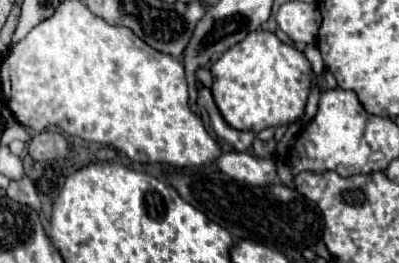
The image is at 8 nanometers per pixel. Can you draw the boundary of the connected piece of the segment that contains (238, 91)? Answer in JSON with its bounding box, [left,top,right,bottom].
[212,30,312,134]

